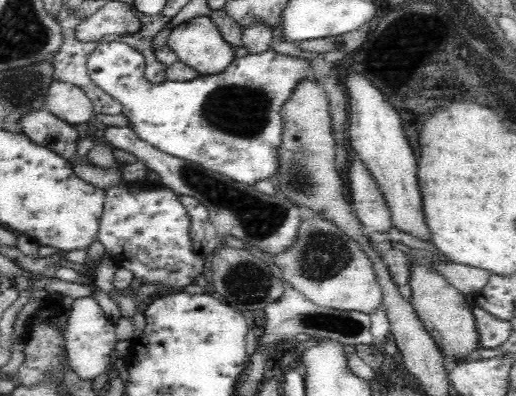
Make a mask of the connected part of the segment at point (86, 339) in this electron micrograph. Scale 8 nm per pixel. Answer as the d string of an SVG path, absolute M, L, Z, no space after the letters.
M92 296L76 299L69 312L67 328L64 330L64 348L69 366L82 380L93 380L109 368L111 353L118 341L116 328L107 320L103 309Z

